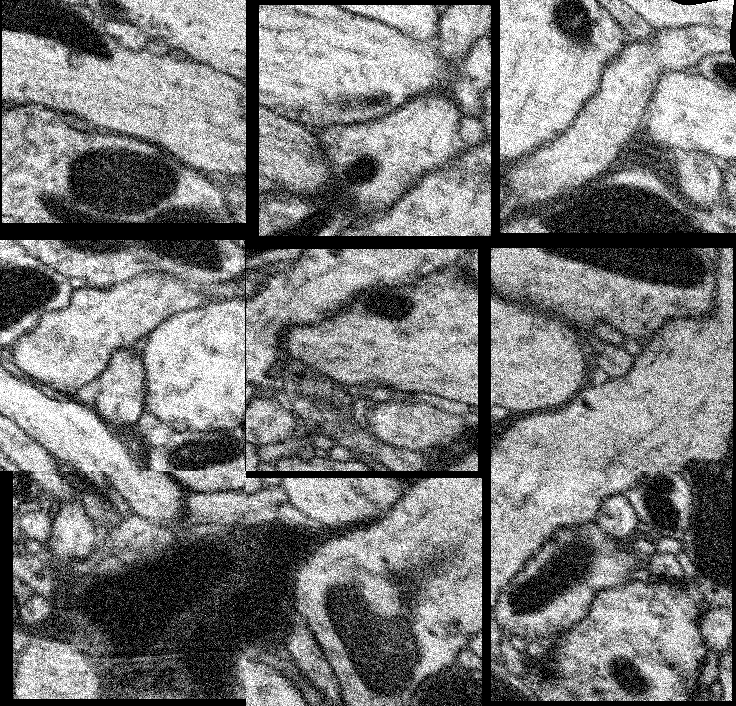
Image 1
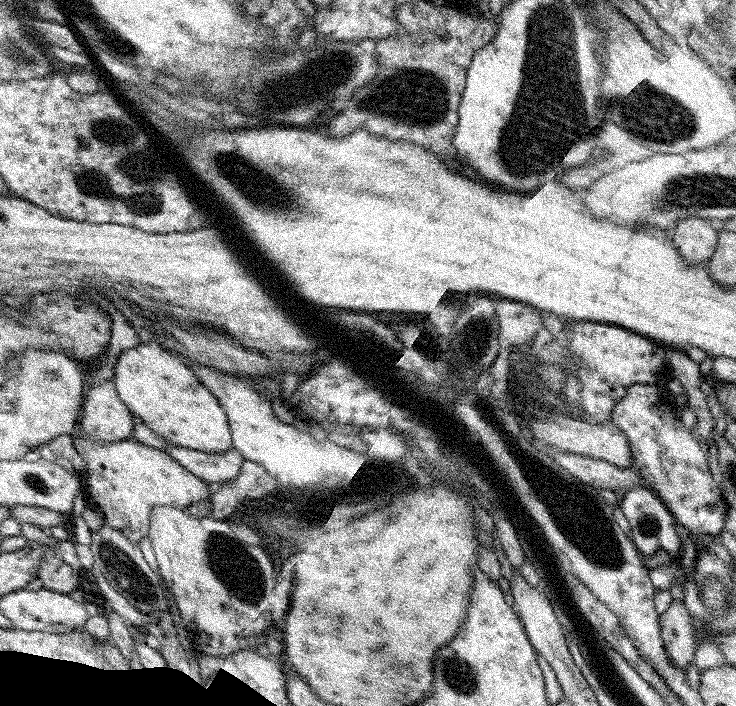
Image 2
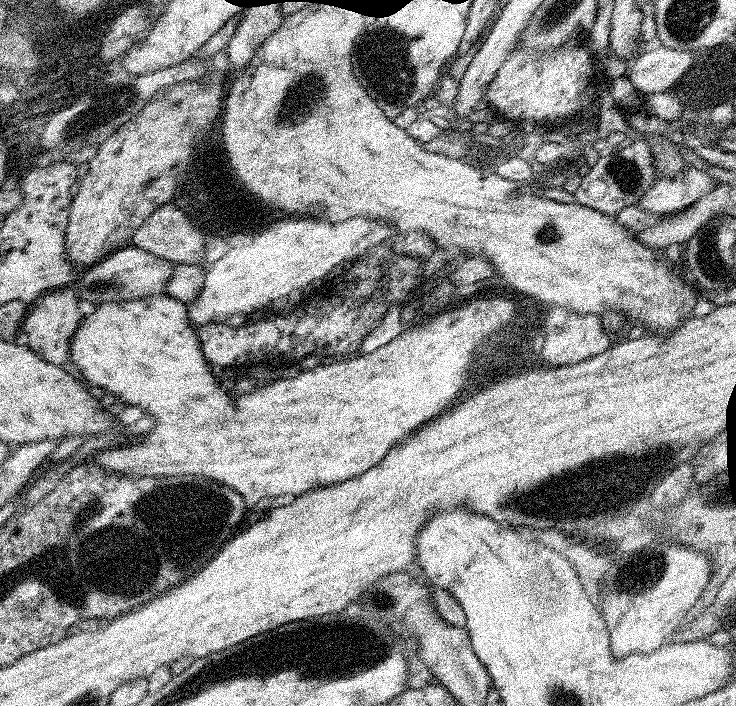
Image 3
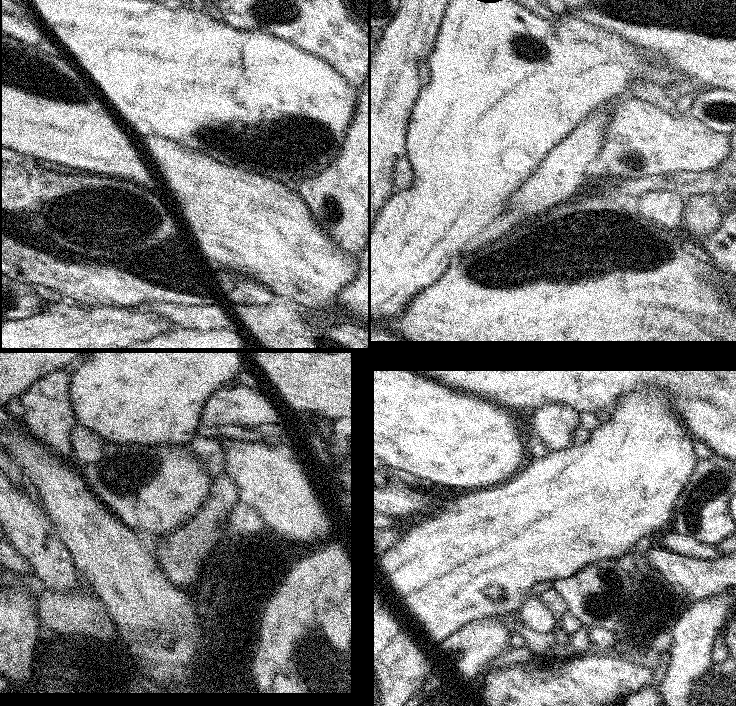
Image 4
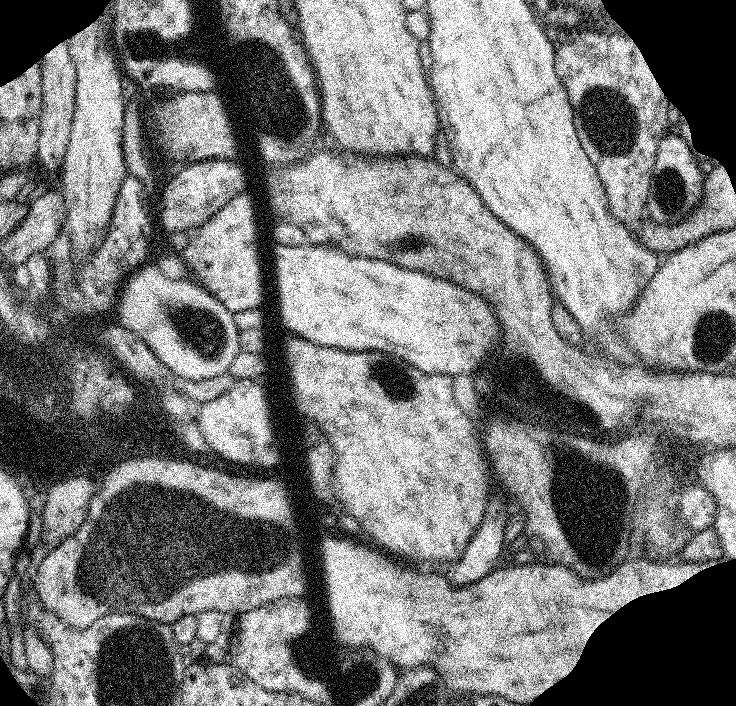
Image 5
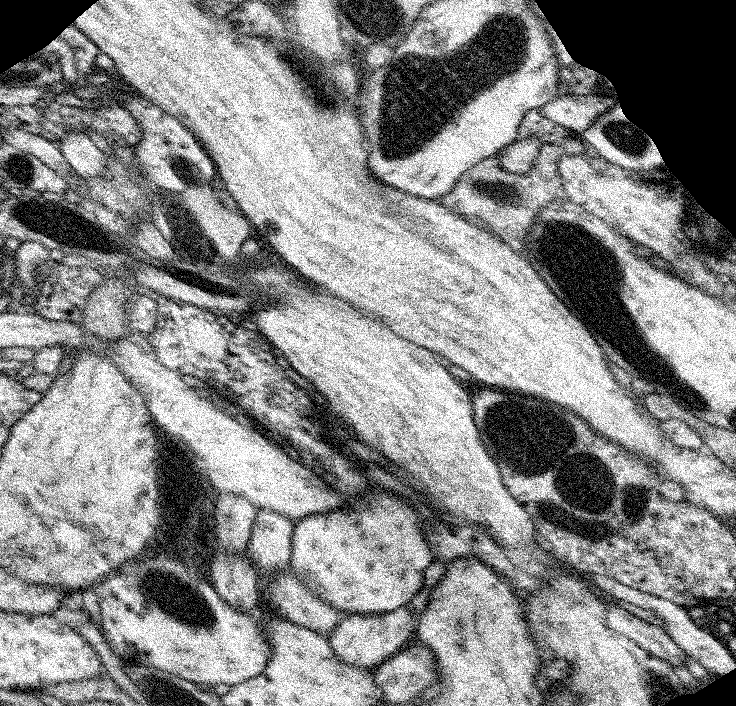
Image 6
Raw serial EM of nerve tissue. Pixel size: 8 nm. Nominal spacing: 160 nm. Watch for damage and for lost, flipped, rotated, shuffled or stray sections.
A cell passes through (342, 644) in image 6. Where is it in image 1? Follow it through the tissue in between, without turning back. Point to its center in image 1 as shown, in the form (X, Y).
(123, 401)

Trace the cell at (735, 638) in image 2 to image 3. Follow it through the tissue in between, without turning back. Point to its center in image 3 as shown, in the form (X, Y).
(656, 71)

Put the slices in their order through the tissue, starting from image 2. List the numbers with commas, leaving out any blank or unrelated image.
2, 6, 3, 4, 1, 5

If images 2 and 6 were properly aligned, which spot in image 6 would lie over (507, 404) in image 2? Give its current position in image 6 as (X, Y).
(174, 256)

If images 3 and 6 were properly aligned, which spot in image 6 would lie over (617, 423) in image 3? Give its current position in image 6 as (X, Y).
(242, 83)

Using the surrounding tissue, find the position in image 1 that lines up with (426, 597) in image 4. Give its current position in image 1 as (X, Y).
(501, 518)

